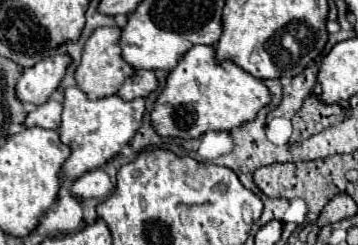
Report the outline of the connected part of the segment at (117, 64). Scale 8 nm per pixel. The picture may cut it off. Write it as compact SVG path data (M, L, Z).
M100 27L92 33L92 37L86 41L84 51L82 51L82 63L76 69L76 81L78 87L90 97L90 99L102 99L118 93L118 87L124 83L126 77L134 75L134 67L130 67L122 59L122 49L120 49L120 33L122 27Z

